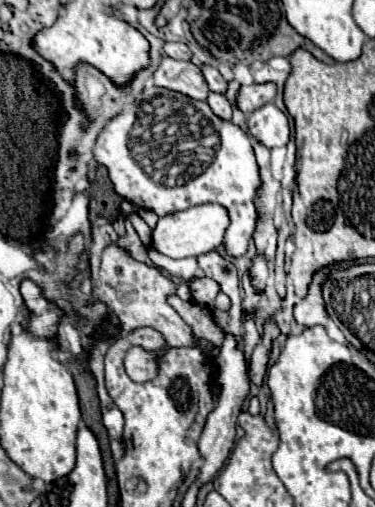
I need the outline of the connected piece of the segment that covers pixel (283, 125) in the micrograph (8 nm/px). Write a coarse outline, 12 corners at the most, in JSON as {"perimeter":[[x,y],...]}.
{"perimeter":[[273,103],[247,119],[251,137],[267,149],[285,147],[291,133]]}

